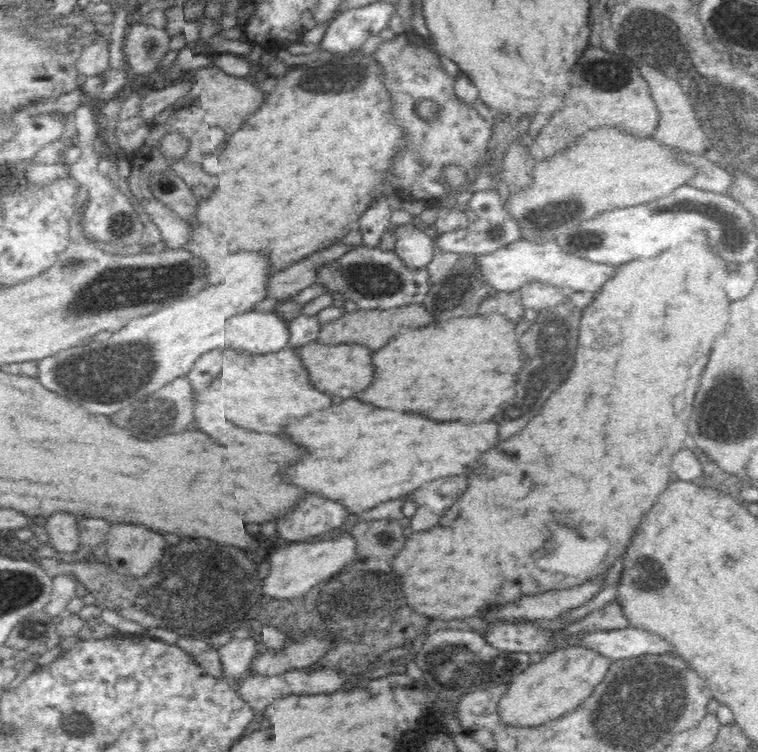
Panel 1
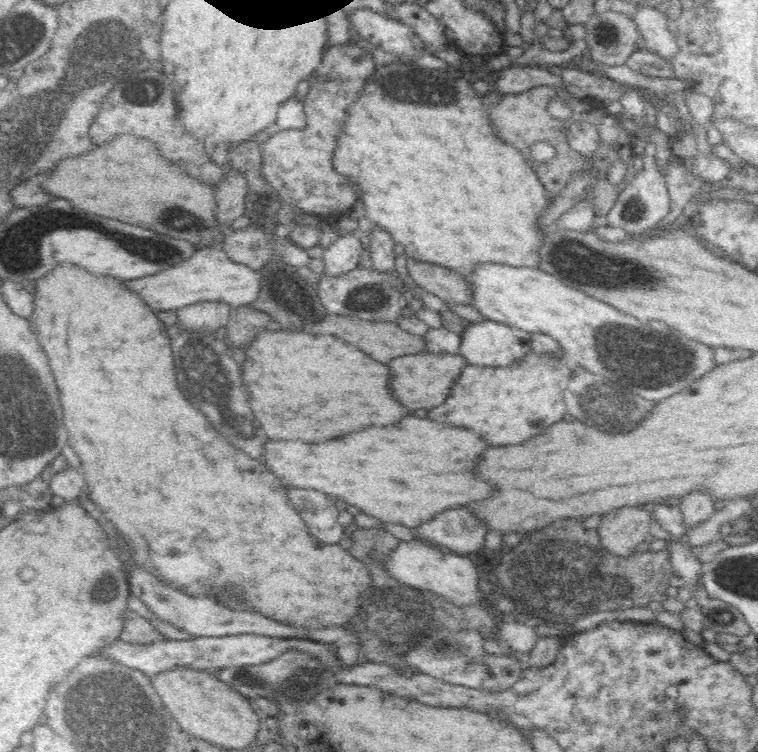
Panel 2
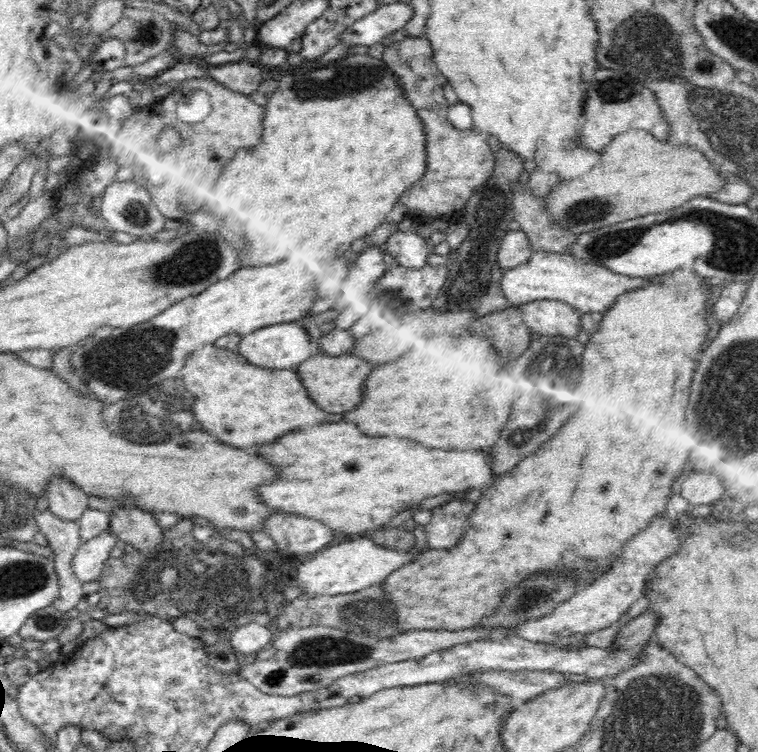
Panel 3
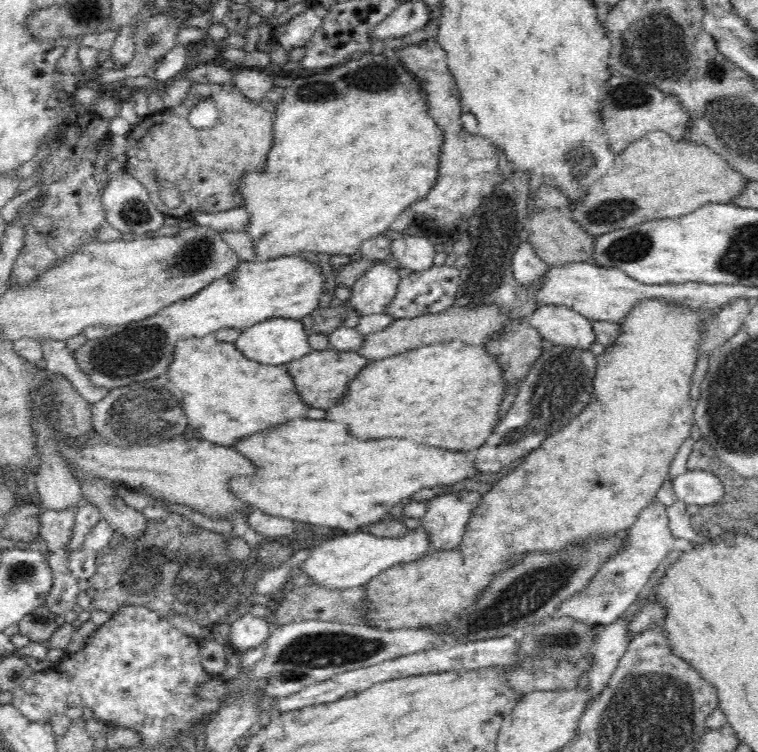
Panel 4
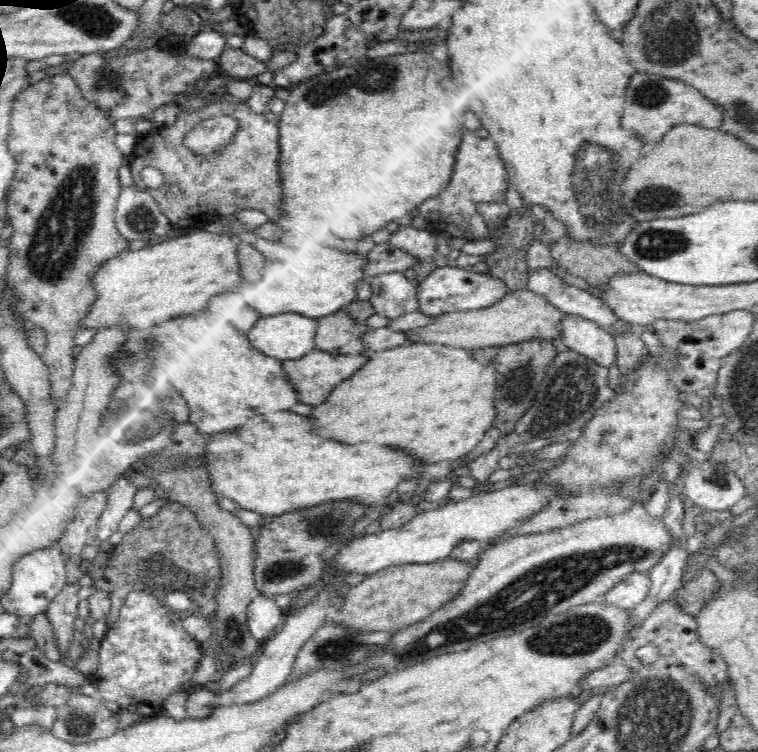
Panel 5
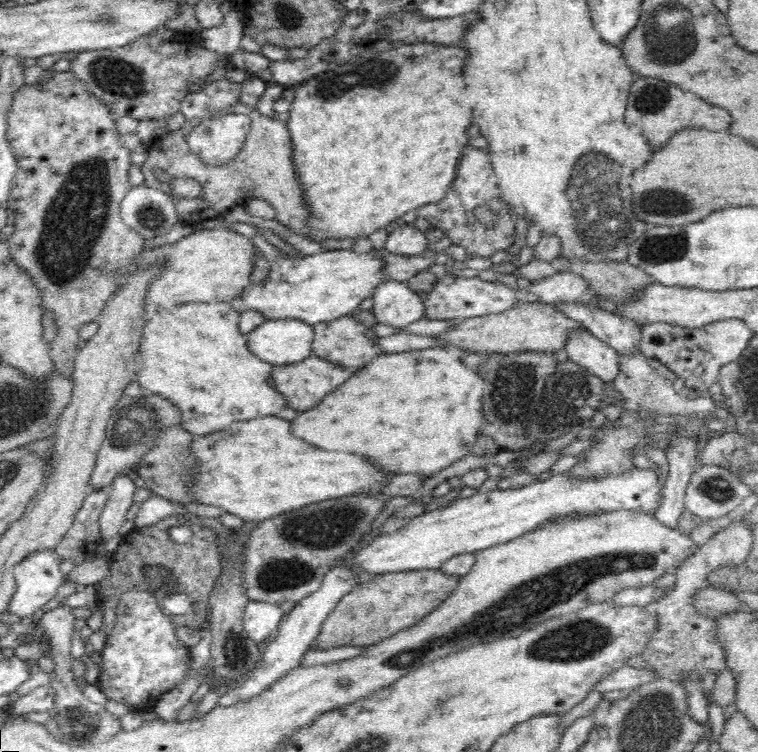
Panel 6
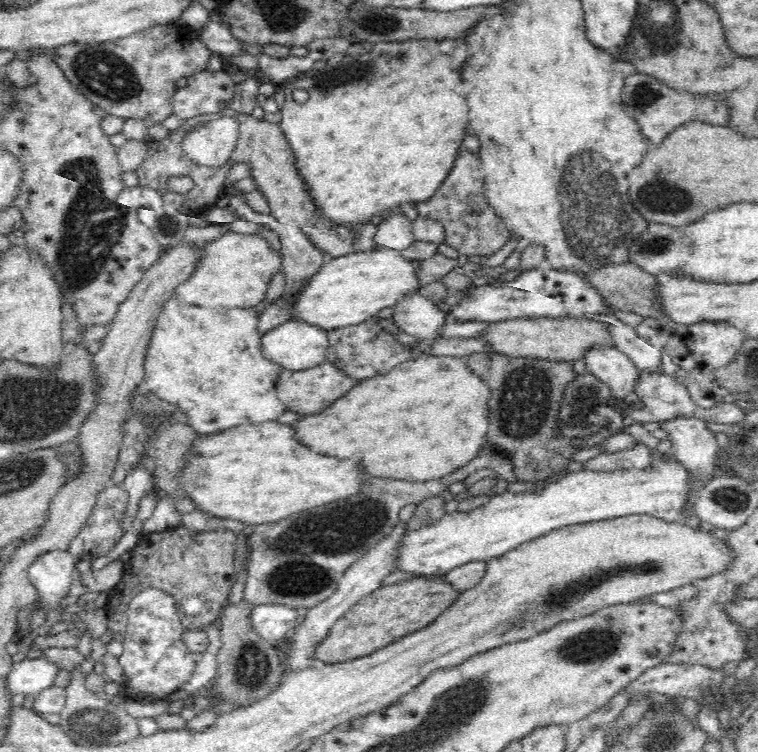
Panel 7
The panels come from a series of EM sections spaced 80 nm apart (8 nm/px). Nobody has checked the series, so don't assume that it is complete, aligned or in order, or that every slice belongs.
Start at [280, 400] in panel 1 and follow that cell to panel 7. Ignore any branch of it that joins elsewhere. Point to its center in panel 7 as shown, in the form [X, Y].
[209, 363]

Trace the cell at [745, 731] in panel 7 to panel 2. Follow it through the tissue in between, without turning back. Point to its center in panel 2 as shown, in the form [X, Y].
[50, 748]

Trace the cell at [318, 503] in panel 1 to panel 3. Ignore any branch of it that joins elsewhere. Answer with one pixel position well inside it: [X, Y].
[295, 535]

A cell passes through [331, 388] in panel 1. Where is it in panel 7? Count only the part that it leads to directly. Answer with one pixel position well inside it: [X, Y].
[307, 392]

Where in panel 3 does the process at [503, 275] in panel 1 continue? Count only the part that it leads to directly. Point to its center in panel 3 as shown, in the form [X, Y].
[587, 286]

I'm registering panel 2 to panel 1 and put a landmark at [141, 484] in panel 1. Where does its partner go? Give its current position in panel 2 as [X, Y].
[618, 471]

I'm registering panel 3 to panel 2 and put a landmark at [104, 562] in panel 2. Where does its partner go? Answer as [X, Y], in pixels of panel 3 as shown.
[660, 566]

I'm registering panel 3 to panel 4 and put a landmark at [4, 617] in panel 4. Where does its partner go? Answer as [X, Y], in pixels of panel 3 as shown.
[11, 621]

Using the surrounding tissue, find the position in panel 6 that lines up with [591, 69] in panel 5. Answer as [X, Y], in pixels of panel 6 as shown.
[586, 74]

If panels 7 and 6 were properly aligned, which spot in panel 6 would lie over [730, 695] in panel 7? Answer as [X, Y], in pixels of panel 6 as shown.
[718, 691]

